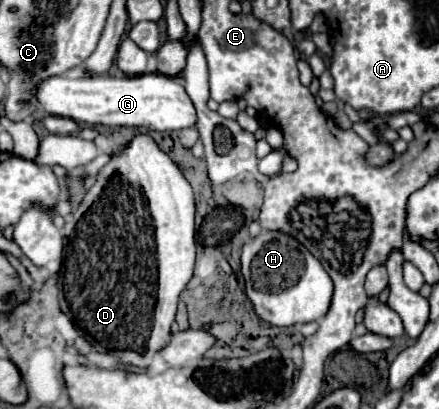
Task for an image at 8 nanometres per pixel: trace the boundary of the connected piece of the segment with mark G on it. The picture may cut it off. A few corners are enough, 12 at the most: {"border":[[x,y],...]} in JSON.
{"border":[[47,77],[49,115],[181,131],[195,109],[171,77]]}

